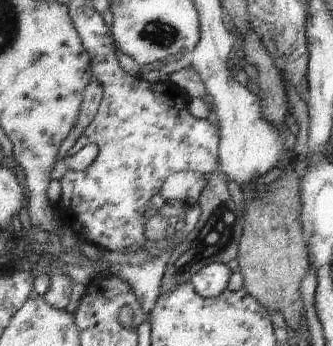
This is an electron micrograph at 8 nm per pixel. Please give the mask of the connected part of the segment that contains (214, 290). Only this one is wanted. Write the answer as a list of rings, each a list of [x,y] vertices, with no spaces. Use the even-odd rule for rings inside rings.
[[[208,262],[200,273],[192,277],[195,290],[203,298],[212,299],[222,295],[230,285],[235,266],[217,262]]]

